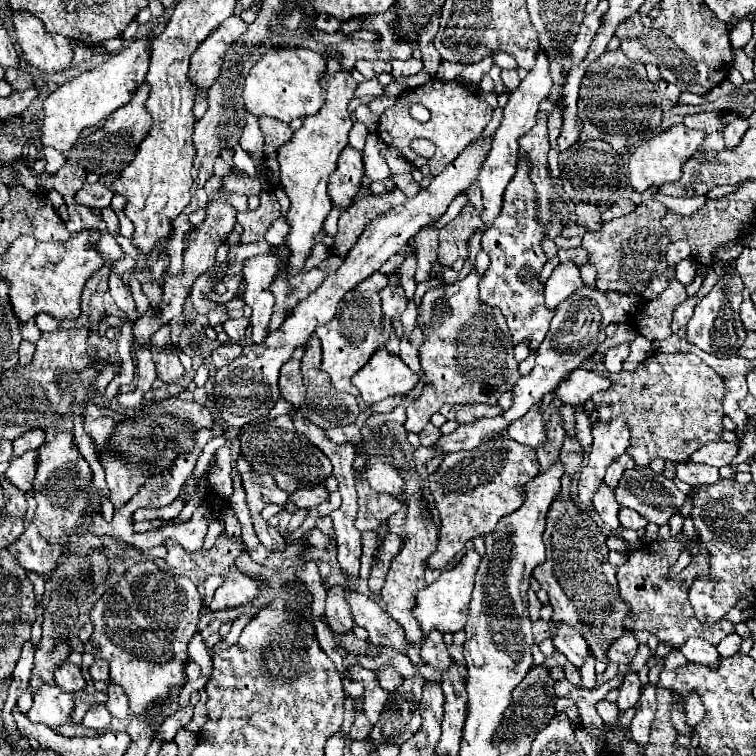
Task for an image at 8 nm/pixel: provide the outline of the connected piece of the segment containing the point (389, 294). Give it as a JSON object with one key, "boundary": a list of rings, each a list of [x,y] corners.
{"boundary":[[[388,274],[388,278],[390,278],[388,286],[380,292],[382,294],[382,310],[386,312],[388,318],[396,318],[402,314],[402,310],[406,308],[408,302],[406,302],[402,286],[398,284],[396,274]]]}

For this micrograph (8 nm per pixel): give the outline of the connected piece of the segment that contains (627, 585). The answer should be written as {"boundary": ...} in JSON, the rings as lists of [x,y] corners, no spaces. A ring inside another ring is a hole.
{"boundary":[[[684,530],[678,536],[670,536],[668,540],[652,542],[646,548],[640,548],[636,552],[628,554],[626,564],[618,568],[618,586],[622,598],[632,606],[630,614],[624,618],[626,630],[648,630],[656,634],[658,642],[670,644],[672,648],[680,650],[684,642],[692,636],[708,640],[712,646],[718,646],[720,640],[734,632],[732,622],[716,622],[712,626],[700,624],[694,616],[694,608],[688,600],[688,588],[696,578],[702,578],[708,574],[708,562],[710,552],[706,552],[706,546],[700,538],[690,540]],[[682,548],[688,548],[690,552],[690,564],[676,576],[668,576],[668,570],[678,560]]]}

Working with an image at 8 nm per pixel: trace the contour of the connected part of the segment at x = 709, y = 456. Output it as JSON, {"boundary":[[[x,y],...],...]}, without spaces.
{"boundary":[[[720,440],[720,442],[704,444],[700,450],[696,450],[690,456],[690,460],[722,468],[722,466],[730,466],[732,460],[736,458],[736,454],[738,454],[738,444],[734,444],[734,442],[722,442]]]}

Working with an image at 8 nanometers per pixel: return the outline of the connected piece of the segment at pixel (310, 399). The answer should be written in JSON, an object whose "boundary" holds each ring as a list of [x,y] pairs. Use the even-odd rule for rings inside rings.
{"boundary":[[[312,334],[312,338],[308,342],[308,348],[304,352],[304,358],[302,358],[302,376],[304,376],[304,386],[306,386],[306,400],[304,400],[304,404],[298,410],[306,418],[310,418],[312,424],[316,424],[322,430],[352,424],[356,420],[356,416],[358,416],[358,402],[356,402],[356,398],[350,396],[350,394],[334,392],[334,388],[330,388],[330,376],[326,376],[326,372],[322,372],[320,364],[322,364],[320,340],[318,340],[316,334]]]}

